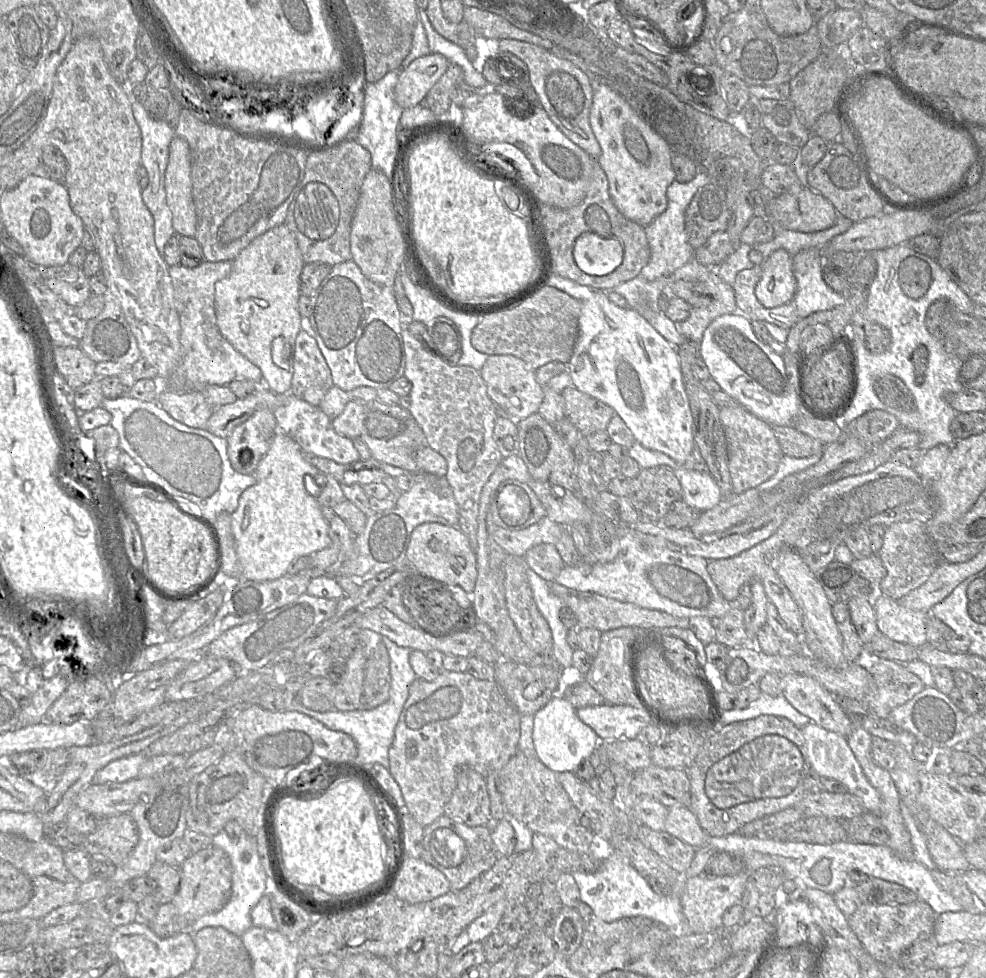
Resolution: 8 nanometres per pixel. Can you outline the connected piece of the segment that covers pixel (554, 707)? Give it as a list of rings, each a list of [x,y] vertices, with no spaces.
[[[554,697],[534,714],[532,738],[537,757],[555,773],[573,771],[601,743],[596,733],[578,718],[576,710],[566,698]]]

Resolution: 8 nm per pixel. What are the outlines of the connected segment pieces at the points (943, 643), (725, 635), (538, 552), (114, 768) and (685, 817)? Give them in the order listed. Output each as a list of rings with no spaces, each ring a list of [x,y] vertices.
[[[927,612],[927,643],[942,652],[968,653],[970,641],[956,634],[949,626]]]
[[[734,605],[724,616],[712,619],[715,628],[715,641],[730,648],[748,644],[744,626],[744,611]]]
[[[538,544],[530,548],[522,558],[528,568],[550,583],[555,581],[566,566],[553,544]]]
[[[140,753],[113,761],[94,775],[91,784],[123,783],[135,779],[148,758],[146,753]]]
[[[685,806],[668,808],[664,831],[696,849],[706,845],[709,839],[709,835],[701,828],[696,816]]]

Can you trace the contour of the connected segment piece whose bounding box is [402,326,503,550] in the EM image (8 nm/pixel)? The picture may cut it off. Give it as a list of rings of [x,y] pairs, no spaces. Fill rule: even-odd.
[[[403,326],[406,355],[404,376],[411,382],[410,412],[420,425],[428,445],[447,461],[449,482],[458,506],[458,528],[476,550],[480,496],[484,485],[502,462],[494,440],[498,409],[487,394],[480,372],[469,366],[451,366],[434,355],[426,342],[420,342]]]

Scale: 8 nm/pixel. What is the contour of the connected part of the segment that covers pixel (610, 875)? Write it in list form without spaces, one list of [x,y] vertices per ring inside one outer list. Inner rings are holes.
[[[613,851],[601,863],[599,868],[591,873],[576,871],[572,873],[581,893],[581,901],[589,905],[595,915],[595,918],[605,922],[612,922],[626,917],[647,917],[652,920],[663,923],[673,936],[683,936],[690,934],[690,929],[685,921],[682,911],[680,897],[684,890],[685,877],[679,878],[673,893],[668,896],[657,894],[644,877],[633,867],[629,859],[621,853]]]

